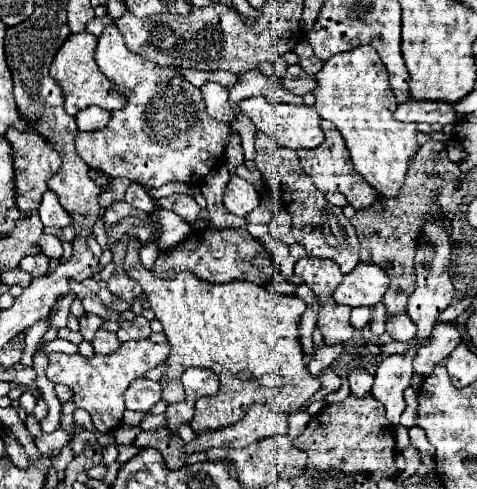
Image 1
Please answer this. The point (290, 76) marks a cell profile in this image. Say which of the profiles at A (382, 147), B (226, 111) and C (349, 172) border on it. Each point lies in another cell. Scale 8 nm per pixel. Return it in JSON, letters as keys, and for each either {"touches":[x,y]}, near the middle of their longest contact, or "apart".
{"A":{"touches":[316,82]},"B":"apart","C":"apart"}

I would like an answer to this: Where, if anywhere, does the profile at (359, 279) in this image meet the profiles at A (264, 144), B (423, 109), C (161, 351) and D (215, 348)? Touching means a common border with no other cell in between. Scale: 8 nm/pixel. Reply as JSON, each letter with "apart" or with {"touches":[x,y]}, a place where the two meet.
{"A":{"touches":[352,268]},"B":"apart","C":"apart","D":"apart"}

